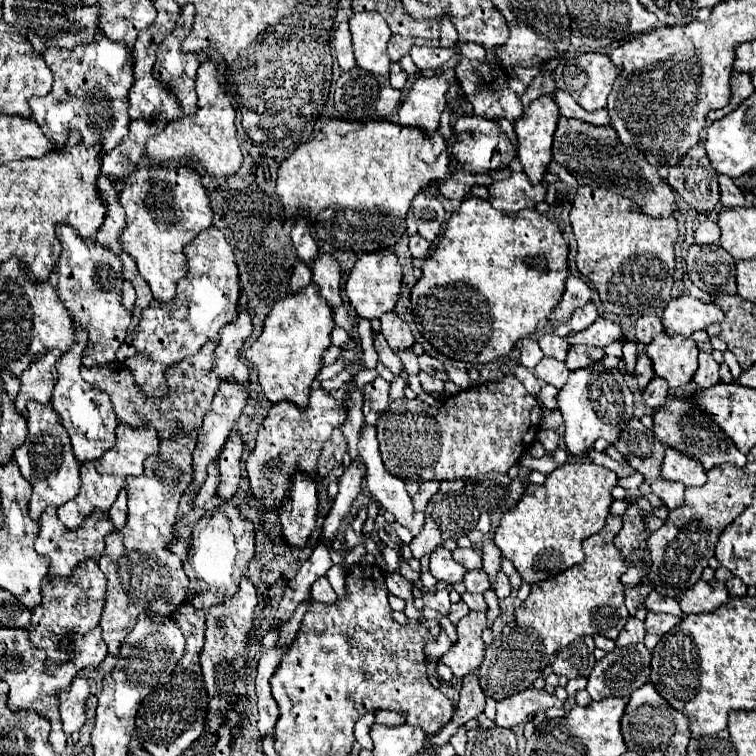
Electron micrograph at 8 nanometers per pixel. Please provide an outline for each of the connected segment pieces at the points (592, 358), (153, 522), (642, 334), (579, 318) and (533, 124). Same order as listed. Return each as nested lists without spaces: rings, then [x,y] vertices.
[[[570,346],[568,356],[566,356],[566,368],[578,370],[578,368],[594,364],[600,358],[604,358],[604,350],[598,350],[592,346]]]
[[[176,430],[176,436],[172,440],[162,440],[160,450],[144,462],[144,474],[128,478],[126,490],[128,490],[128,520],[122,530],[114,530],[112,538],[108,538],[108,550],[104,550],[98,566],[104,572],[108,586],[106,586],[106,598],[104,598],[104,612],[100,620],[102,638],[108,646],[108,656],[104,662],[96,668],[100,676],[108,676],[114,670],[114,664],[120,654],[120,644],[124,642],[126,634],[134,628],[138,622],[138,616],[144,614],[148,620],[162,624],[164,620],[170,620],[172,612],[178,608],[180,602],[186,598],[188,578],[182,570],[182,560],[170,552],[168,544],[174,540],[174,522],[178,512],[178,502],[184,496],[188,482],[192,482],[192,452],[196,448],[196,434],[180,434]]]
[[[640,316],[636,320],[636,340],[642,344],[648,344],[654,340],[656,334],[660,334],[664,328],[660,324],[660,316]]]
[[[588,302],[586,306],[578,308],[578,310],[572,314],[572,318],[570,318],[566,324],[556,326],[552,332],[554,332],[554,335],[559,337],[566,337],[566,334],[570,334],[572,330],[580,332],[580,330],[588,328],[588,326],[590,326],[590,324],[592,324],[596,318],[598,318],[598,310],[596,310],[594,302]]]
[[[544,94],[536,98],[528,108],[524,108],[524,114],[516,120],[514,130],[518,136],[518,160],[524,166],[524,172],[528,174],[532,184],[540,184],[546,172],[548,162],[552,160],[552,136],[556,130],[556,124],[560,120],[560,110],[550,94]]]

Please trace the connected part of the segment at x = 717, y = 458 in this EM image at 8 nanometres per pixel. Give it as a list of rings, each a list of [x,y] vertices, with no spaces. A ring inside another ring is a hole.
[[[670,398],[662,408],[654,412],[652,418],[654,418],[652,432],[666,448],[674,448],[680,454],[696,458],[706,470],[720,466],[724,462],[730,462],[736,466],[746,464],[746,456],[734,446],[728,434],[724,434],[724,430],[704,410],[694,406],[694,402],[690,402],[688,398]]]

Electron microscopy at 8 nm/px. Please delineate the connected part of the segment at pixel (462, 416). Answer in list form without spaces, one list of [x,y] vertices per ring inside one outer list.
[[[508,360],[506,364],[500,366],[500,370],[504,372],[500,384],[486,384],[480,388],[462,390],[446,398],[438,414],[406,414],[406,398],[392,400],[376,424],[380,454],[388,472],[400,476],[404,482],[416,482],[416,484],[428,480],[446,482],[458,478],[474,478],[486,472],[502,472],[502,474],[508,472],[520,460],[520,456],[530,448],[542,424],[542,408],[536,396],[532,396],[524,388],[524,384],[512,374],[518,366],[520,360]]]

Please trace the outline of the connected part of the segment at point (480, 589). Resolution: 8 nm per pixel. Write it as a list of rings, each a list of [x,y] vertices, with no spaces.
[[[480,568],[480,570],[468,570],[466,576],[464,576],[464,586],[468,592],[478,592],[478,594],[484,594],[488,588],[490,588],[490,582],[488,582],[488,574]]]

